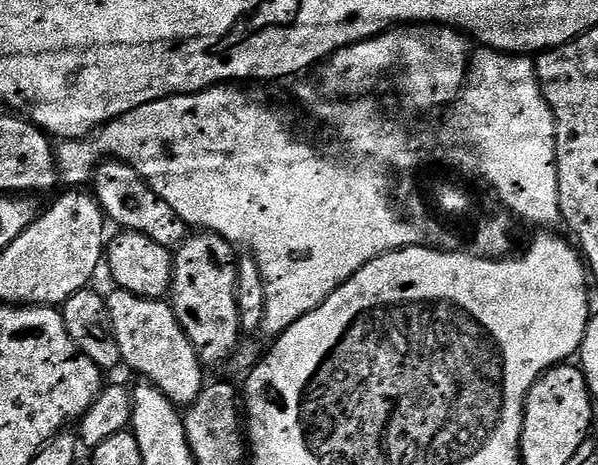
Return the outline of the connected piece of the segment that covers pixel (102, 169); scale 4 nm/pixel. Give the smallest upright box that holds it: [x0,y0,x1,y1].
[91,158,191,250]

